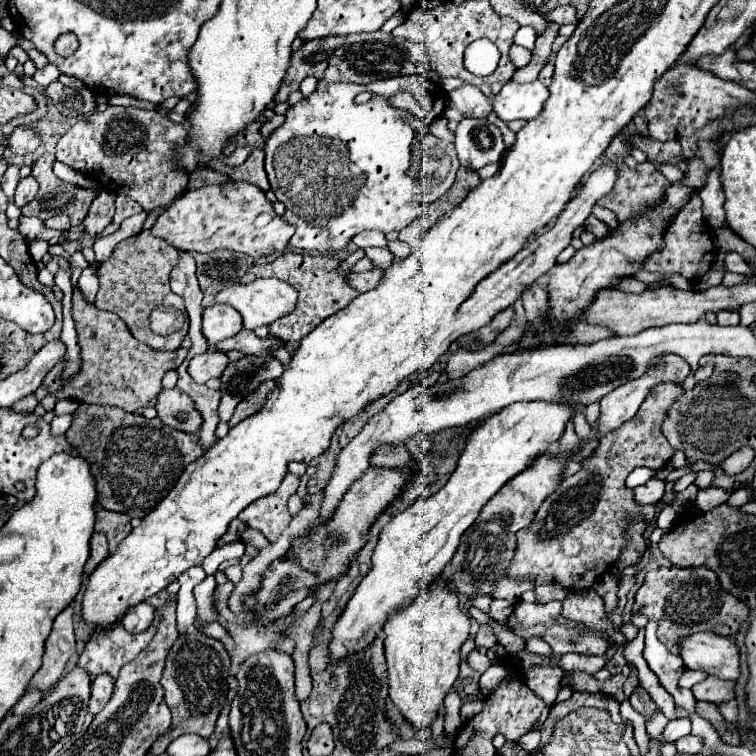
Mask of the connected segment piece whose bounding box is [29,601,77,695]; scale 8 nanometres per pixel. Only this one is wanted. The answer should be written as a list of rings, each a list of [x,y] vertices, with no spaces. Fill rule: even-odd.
[[[71,601],[69,607],[65,607],[55,623],[53,631],[45,641],[45,655],[41,669],[33,675],[29,687],[41,689],[43,695],[49,693],[49,689],[59,681],[63,675],[63,667],[69,661],[69,657],[75,653],[75,635],[73,635],[73,613],[75,613],[75,601]]]

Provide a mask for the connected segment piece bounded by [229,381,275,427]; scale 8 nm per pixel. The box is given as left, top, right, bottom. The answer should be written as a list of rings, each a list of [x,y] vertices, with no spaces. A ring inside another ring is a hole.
[[[265,381],[257,391],[253,391],[249,397],[245,397],[245,399],[237,405],[237,409],[235,409],[229,425],[233,427],[233,425],[237,425],[239,421],[243,421],[245,417],[257,413],[257,411],[265,405],[265,397],[267,397],[267,393],[269,393],[271,387],[275,387],[275,381]]]

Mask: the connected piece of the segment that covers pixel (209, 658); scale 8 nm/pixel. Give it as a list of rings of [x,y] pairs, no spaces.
[[[189,629],[185,635],[181,635],[175,641],[175,645],[171,647],[167,655],[167,665],[161,677],[161,685],[165,689],[163,697],[171,709],[173,725],[165,735],[157,739],[157,743],[153,743],[153,747],[149,749],[151,755],[165,753],[165,749],[169,747],[169,741],[173,741],[179,735],[197,733],[201,737],[209,737],[213,733],[217,715],[227,703],[229,667],[231,667],[229,653],[217,639],[211,639],[195,629]]]

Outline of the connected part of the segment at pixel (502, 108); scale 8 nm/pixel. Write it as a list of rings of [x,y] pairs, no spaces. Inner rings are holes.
[[[537,79],[533,83],[515,83],[515,81],[509,81],[503,85],[503,89],[497,93],[497,95],[491,95],[491,101],[493,101],[493,111],[495,115],[501,119],[501,121],[513,121],[513,119],[533,119],[541,113],[543,109],[543,103],[547,101],[549,97],[549,89]]]

